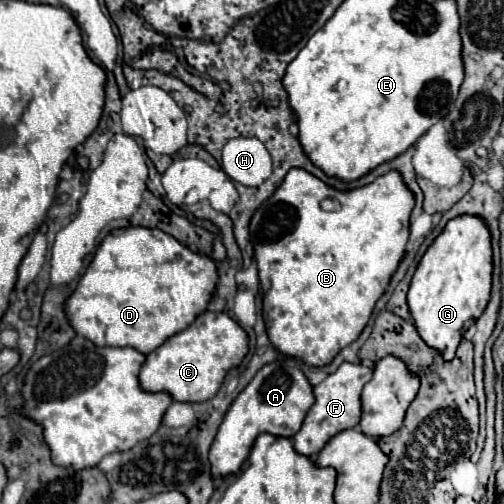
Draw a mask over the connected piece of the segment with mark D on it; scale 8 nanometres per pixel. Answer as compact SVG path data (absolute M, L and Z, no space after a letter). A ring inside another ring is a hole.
M129 226L111 230L99 244L77 290L65 300L65 316L73 330L95 346L131 346L141 354L159 348L169 336L185 330L205 312L217 282L217 268L209 256L195 254L163 230Z

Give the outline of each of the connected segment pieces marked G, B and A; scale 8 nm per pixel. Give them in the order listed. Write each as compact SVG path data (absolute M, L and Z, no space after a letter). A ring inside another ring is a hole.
M457 216L449 220L445 230L435 238L435 242L429 246L429 250L421 258L409 286L407 304L409 304L413 324L419 330L419 336L423 338L423 342L427 342L427 346L431 346L433 350L439 350L443 360L455 358L455 350L459 342L463 340L463 334L483 314L489 302L489 292L491 292L491 270L493 270L491 236L485 222L475 216Z
M289 170L279 190L255 210L249 224L253 260L263 290L261 314L275 350L293 356L307 366L325 366L337 356L337 352L359 338L371 318L375 302L385 292L403 258L413 206L415 196L395 170L351 192L329 188L305 170Z
M271 362L265 364L253 380L245 386L245 390L239 392L239 396L231 402L217 434L209 450L209 462L211 462L211 476L213 478L225 478L229 474L239 472L241 464L245 462L255 438L259 434L273 434L281 438L293 438L309 408L313 406L315 396L309 380L305 374L291 364L285 362Z

